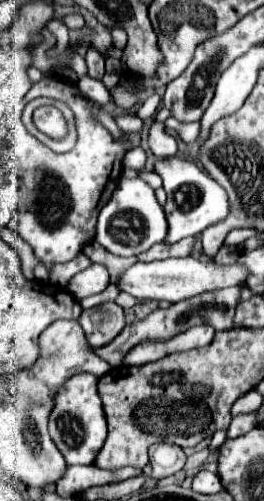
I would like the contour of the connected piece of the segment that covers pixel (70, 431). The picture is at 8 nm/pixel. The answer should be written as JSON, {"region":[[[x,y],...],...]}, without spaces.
{"region":[[[76,374],[56,394],[56,406],[50,414],[48,430],[54,444],[66,458],[66,464],[70,466],[92,464],[106,440],[106,418],[104,418],[96,384],[98,384],[98,378],[94,374]]]}

